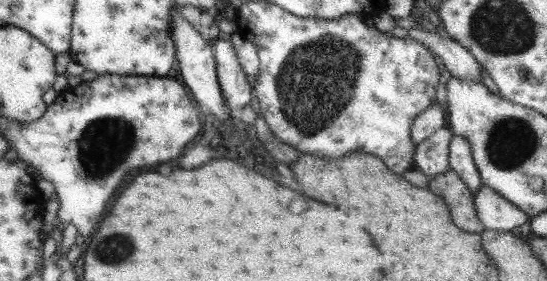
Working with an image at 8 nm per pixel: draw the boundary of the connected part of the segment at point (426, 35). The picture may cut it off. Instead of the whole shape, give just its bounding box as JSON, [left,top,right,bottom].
[408,19,481,81]

